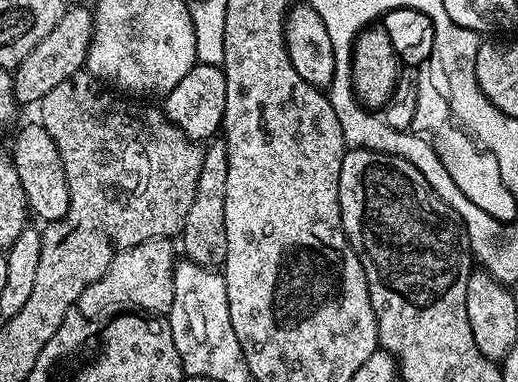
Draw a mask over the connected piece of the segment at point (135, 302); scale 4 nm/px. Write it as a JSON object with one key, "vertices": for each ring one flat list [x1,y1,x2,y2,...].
{"vertices":[[154,238,115,254,101,280,93,280,93,284,81,292,77,303,81,316,99,322,124,312,143,311,152,316,166,315,173,304,173,276,177,261,171,244,166,238]]}

